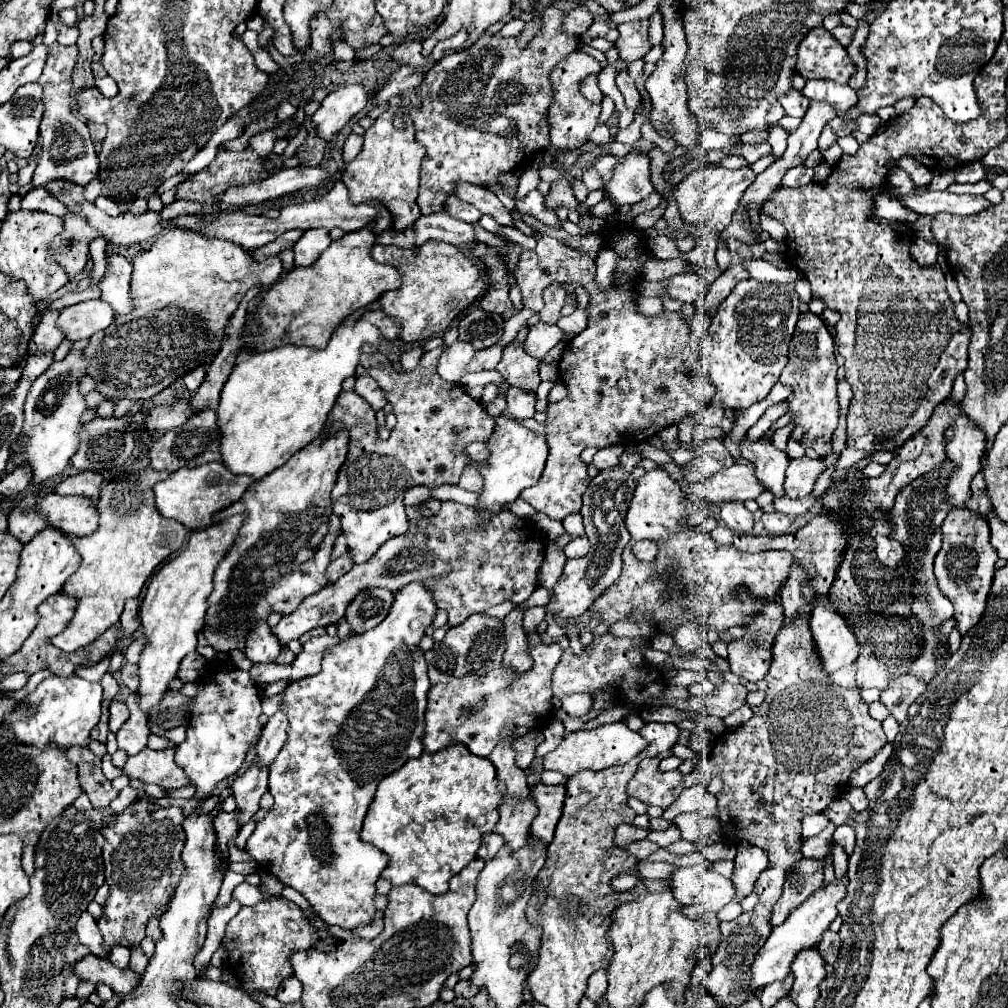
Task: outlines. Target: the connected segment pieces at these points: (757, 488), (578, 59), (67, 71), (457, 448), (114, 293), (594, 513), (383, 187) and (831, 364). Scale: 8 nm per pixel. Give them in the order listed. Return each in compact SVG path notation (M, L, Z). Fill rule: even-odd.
M740 463L720 469L706 481L690 485L690 493L704 499L706 503L756 499L762 491L764 487L758 483L754 469L748 465L740 465Z
M574 51L572 55L568 55L558 67L556 71L552 71L552 87L554 87L554 103L548 109L548 123L550 123L550 139L552 139L552 147L556 147L560 153L566 151L576 151L586 147L590 141L590 133L596 129L598 125L598 117L600 117L600 103L588 101L582 93L580 93L580 83L582 79L586 79L588 75L598 73L602 67L600 63L590 57L584 51Z
M70 55L68 63L46 63L42 77L38 79L44 87L44 101L48 101L42 123L42 155L38 157L38 167L34 171L34 187L46 185L52 179L68 179L78 185L86 185L98 175L98 157L94 143L90 139L90 131L84 121L80 121L72 113L72 69L76 63L76 55Z
M442 345L426 351L418 367L408 373L396 371L386 355L372 355L370 347L364 347L356 373L370 375L378 381L388 401L394 405L394 415L398 419L388 441L378 437L374 409L356 393L342 391L328 415L328 435L338 429L350 433L348 455L332 489L332 509L340 517L354 563L368 561L388 539L404 535L406 515L402 499L406 489L416 485L438 487L444 483L458 483L462 469L468 465L464 447L470 441L486 441L494 431L494 417L486 413L484 405L480 407L462 385L440 379L436 371L440 351Z
M108 255L108 263L110 269L100 285L102 301L110 303L116 315L128 315L132 311L132 293L130 293L132 265L122 255Z
M626 449L620 457L620 463L612 469L600 471L592 479L588 491L584 493L580 515L584 519L586 537L590 539L592 547L590 547L590 553L586 557L566 561L564 573L552 589L554 601L550 605L546 605L546 609L552 611L554 615L560 613L562 619L580 617L620 577L620 573L622 573L622 549L630 541L630 533L628 533L626 523L624 523L628 505L632 499L632 491L634 491L634 479L630 477L630 469L634 469L638 465L638 461L640 461L640 457L630 455Z
M412 91L412 95L402 95L394 97L388 103L388 109L374 121L370 129L364 133L364 145L358 153L356 159L350 163L344 163L344 167L336 173L332 173L334 179L340 179L350 193L352 203L366 203L366 201L380 201L388 207L388 211L394 215L394 229L402 231L406 227L412 227L412 223L420 217L420 207L416 205L418 197L418 171L420 171L420 161L424 157L424 147L416 145L414 139L414 129L412 129L412 119L410 111L420 107L420 95L418 91ZM396 113L402 113L404 119L404 131L394 129L392 119Z
M810 311L802 313L792 335L788 365L780 375L780 383L792 387L792 395L786 399L788 413L792 415L790 439L796 439L806 449L814 449L820 457L832 451L832 435L840 419L840 403L836 395L836 369L838 365L834 359L834 341L824 321Z

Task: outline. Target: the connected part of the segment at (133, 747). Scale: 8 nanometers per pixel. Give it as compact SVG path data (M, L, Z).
M130 693L126 699L126 705L130 709L130 719L126 721L124 727L120 727L120 731L116 733L118 739L118 749L126 751L128 755L136 755L138 751L142 751L146 747L148 735L150 735L150 727L148 727L148 719L146 715L140 711L138 703L136 703L136 695Z

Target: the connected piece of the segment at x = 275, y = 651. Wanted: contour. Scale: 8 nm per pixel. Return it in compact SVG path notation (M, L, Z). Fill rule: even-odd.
M260 623L246 639L246 657L252 663L272 663L280 655L280 641L266 623Z

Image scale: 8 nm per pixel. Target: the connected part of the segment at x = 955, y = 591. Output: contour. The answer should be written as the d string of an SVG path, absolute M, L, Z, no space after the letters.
M954 509L942 523L942 549L934 559L934 575L942 595L954 605L954 621L960 635L966 635L980 621L980 615L984 615L996 561L998 555L990 543L988 523L968 509Z

